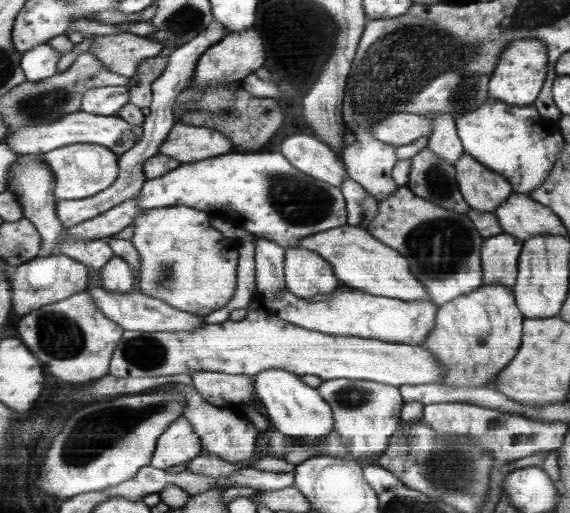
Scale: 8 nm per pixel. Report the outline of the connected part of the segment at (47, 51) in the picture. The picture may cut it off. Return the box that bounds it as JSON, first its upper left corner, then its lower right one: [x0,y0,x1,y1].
[23,41,64,82]

